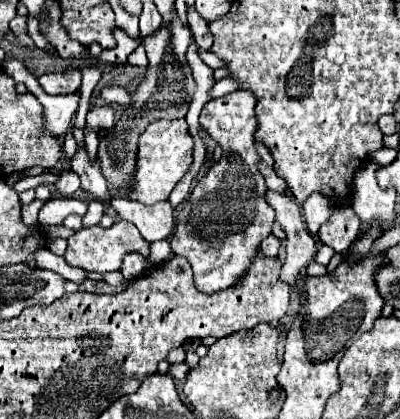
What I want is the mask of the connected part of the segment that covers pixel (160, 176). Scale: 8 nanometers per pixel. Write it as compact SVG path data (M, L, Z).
M174 119L174 121L154 121L146 127L146 131L140 135L138 145L138 173L136 173L136 185L130 193L126 193L128 199L136 199L144 205L154 205L156 201L168 199L176 183L184 177L192 163L192 147L194 141L188 133L186 119Z

